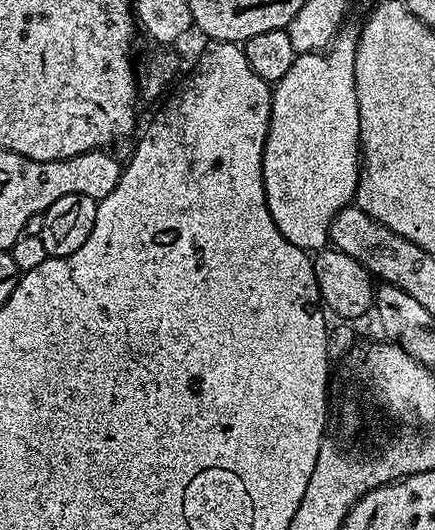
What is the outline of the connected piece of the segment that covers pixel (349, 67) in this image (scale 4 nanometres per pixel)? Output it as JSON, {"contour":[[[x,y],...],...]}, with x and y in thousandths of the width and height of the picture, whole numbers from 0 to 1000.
{"contour":[[[807,43],[789,45],[768,75],[740,98],[690,100],[671,119],[671,128],[653,140],[653,149],[628,155],[625,160],[625,209],[621,211],[621,238],[607,270],[607,300],[602,302],[602,336],[607,338],[607,368],[616,383],[616,398],[644,428],[644,443],[662,451],[680,466],[706,474],[752,468],[759,451],[759,430],[784,394],[816,377],[823,362],[823,336],[828,332],[828,291],[832,264],[828,262],[828,194],[818,183],[818,100],[823,96],[825,49]]]}

